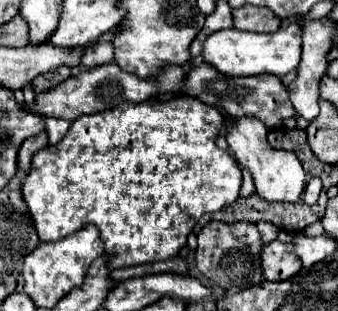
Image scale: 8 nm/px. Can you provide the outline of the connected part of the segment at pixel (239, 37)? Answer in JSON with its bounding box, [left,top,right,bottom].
[201,21,303,77]

